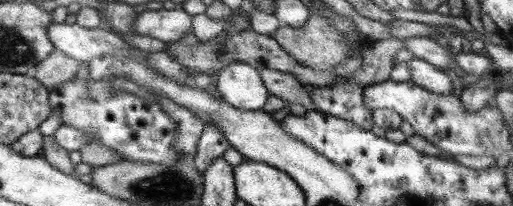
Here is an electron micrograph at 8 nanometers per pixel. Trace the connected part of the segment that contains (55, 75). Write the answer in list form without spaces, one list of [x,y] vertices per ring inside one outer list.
[[[56,50],[52,52],[50,58],[37,67],[36,80],[48,88],[62,86],[64,82],[70,82],[78,76],[81,61],[72,58],[64,51]]]

